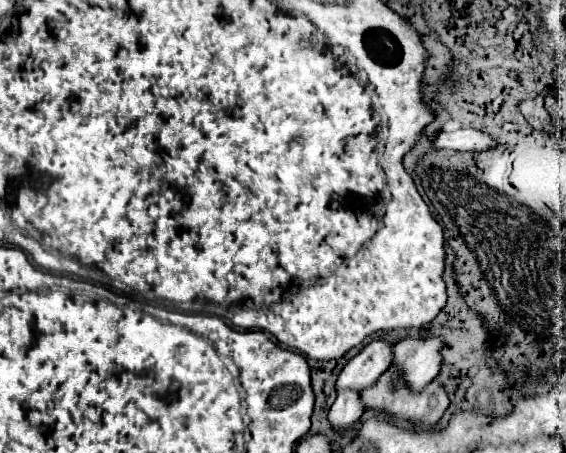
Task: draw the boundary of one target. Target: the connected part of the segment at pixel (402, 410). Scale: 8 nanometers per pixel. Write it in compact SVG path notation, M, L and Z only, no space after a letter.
M386 370L372 386L362 390L362 400L366 408L374 408L374 410L384 410L384 412L392 412L396 416L408 418L408 420L418 420L422 424L436 424L440 420L440 416L444 414L444 410L448 408L448 396L444 386L438 380L432 380L430 384L426 384L420 392L412 392L410 386L406 384L406 380L400 376L400 370Z

